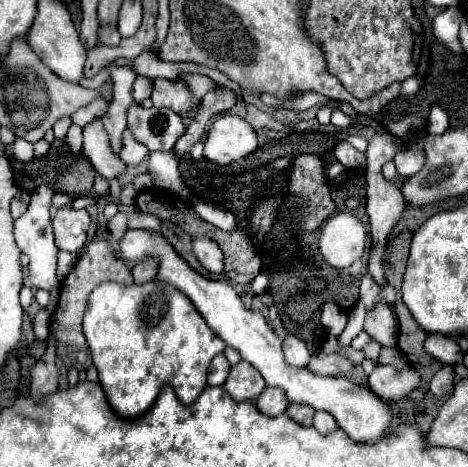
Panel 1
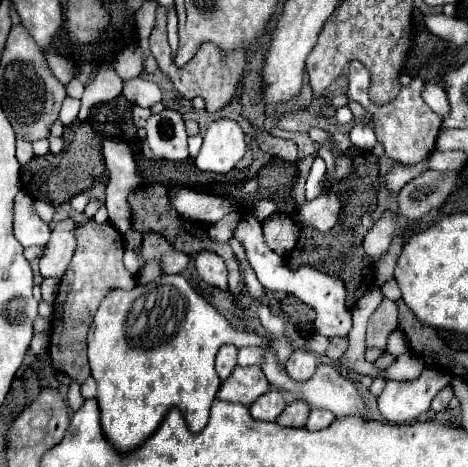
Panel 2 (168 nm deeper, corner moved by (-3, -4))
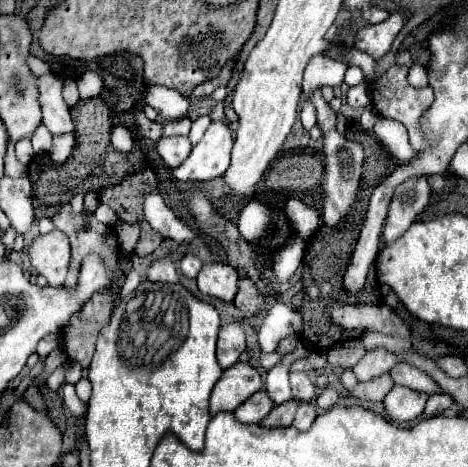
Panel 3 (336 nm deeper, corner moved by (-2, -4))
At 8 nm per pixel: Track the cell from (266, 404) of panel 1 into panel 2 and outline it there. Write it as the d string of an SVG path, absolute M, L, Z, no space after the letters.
M269 390L269 392L261 394L249 406L249 412L251 412L253 420L277 420L277 416L283 412L283 408L285 408L285 400L283 400L281 392Z

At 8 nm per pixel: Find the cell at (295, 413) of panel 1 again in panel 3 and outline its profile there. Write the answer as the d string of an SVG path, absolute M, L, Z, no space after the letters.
M288 400L284 404L278 404L260 424L270 426L270 428L274 428L274 426L290 426L292 420L294 420L294 414L296 414L298 406L300 406L298 400Z

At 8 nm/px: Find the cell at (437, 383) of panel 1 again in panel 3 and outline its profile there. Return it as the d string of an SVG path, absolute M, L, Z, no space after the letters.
M438 392L438 394L432 394L432 398L428 400L428 404L426 404L426 408L424 408L424 414L428 416L428 418L432 418L432 416L438 416L438 414L442 414L446 408L450 408L452 406L452 398L448 396L448 394L442 394L442 392Z

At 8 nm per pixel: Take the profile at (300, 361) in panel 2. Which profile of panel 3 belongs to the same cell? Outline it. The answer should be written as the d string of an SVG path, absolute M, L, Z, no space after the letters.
M292 372L290 386L292 386L292 396L296 400L312 400L316 396L316 386L312 384L312 378L306 372Z

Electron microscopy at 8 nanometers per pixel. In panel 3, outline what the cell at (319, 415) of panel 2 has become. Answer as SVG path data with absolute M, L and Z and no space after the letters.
M302 402L300 408L298 408L298 412L296 412L294 426L296 426L298 430L308 430L308 428L314 424L316 416L318 416L316 407L311 403Z

